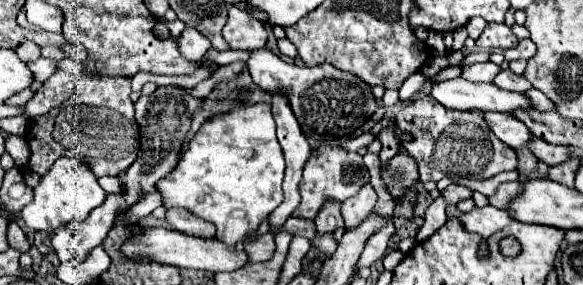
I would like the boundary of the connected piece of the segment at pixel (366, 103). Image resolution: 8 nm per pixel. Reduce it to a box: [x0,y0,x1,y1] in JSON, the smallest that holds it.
[247,48,377,144]

